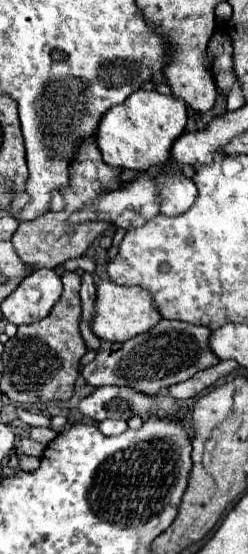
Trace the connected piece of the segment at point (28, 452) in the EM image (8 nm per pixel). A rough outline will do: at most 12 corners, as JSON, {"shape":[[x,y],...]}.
{"shape":[[20,436],[16,456],[42,456],[44,446]]}

